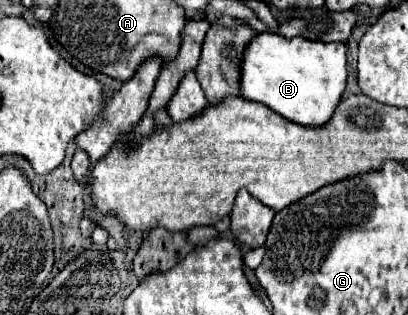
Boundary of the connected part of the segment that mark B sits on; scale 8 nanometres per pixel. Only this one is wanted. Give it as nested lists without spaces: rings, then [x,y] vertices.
[[[262,32],[250,44],[246,44],[246,52],[242,56],[242,68],[240,68],[240,96],[246,100],[254,100],[260,104],[266,104],[280,116],[284,116],[290,122],[302,124],[302,126],[322,126],[330,120],[334,108],[338,106],[344,86],[346,86],[346,44],[342,42],[314,42],[294,36],[284,38],[280,34]]]

